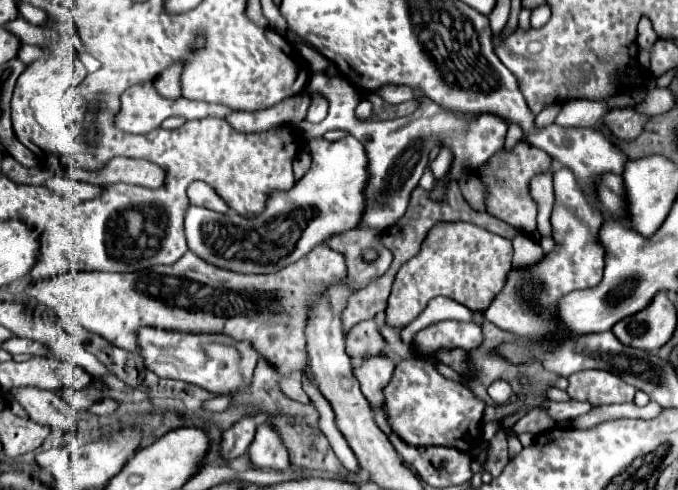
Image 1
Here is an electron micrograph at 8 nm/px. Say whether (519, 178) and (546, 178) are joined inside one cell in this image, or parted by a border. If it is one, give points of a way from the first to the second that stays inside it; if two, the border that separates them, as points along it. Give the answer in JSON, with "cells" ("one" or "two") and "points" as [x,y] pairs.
{"cells":"two","points":[[537,230],[537,205],[529,194],[529,184],[537,174],[548,171],[554,164],[554,161]]}

